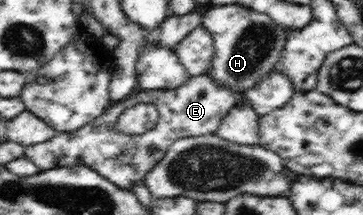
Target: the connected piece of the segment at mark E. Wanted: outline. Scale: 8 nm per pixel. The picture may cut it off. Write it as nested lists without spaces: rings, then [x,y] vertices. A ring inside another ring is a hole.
[[[206,75],[189,77],[187,82],[173,90],[137,90],[122,101],[113,102],[101,116],[93,118],[79,130],[61,132],[53,136],[49,142],[25,148],[24,156],[38,171],[51,170],[57,166],[73,166],[74,163],[85,164],[109,182],[131,189],[135,184],[143,184],[145,174],[153,170],[154,164],[165,156],[165,150],[177,138],[216,134],[221,120],[238,103],[239,96],[235,91],[217,84],[213,77]],[[141,103],[156,106],[157,124],[143,134],[127,134],[123,128],[116,126],[117,119],[127,109]]]

